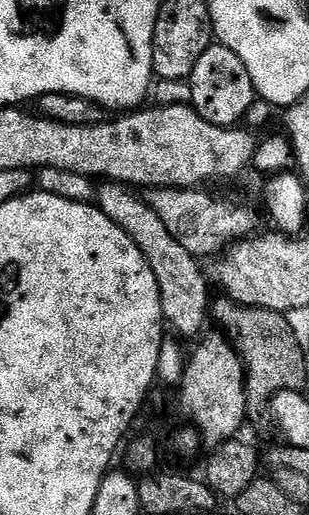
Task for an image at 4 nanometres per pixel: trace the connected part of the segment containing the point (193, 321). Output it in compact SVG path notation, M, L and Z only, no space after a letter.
M109 180L103 181L96 190L96 205L98 209L112 220L112 224L127 234L140 248L140 252L148 260L152 272L156 276L156 284L160 288L160 300L162 301L162 317L165 325L170 326L178 334L190 338L193 334L203 333L202 325L208 322L208 311L211 309L212 295L206 287L206 278L202 275L199 259L186 251L175 240L172 232L164 228L160 216L152 212L150 205L143 197L138 198L131 187Z

